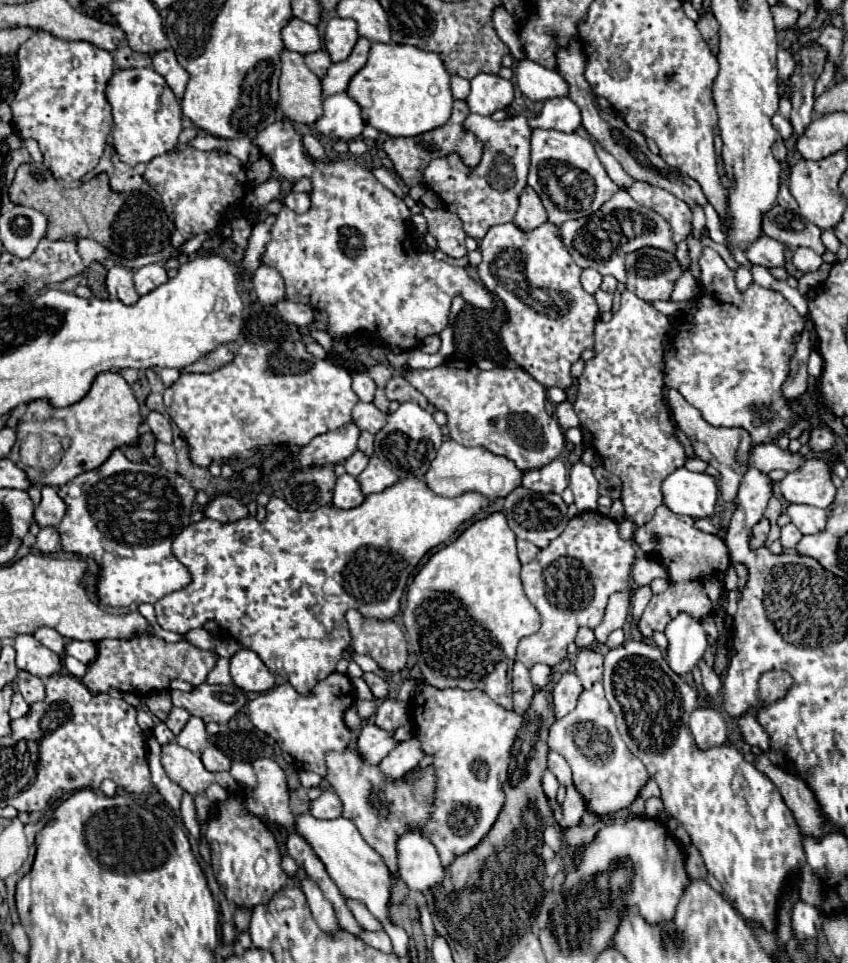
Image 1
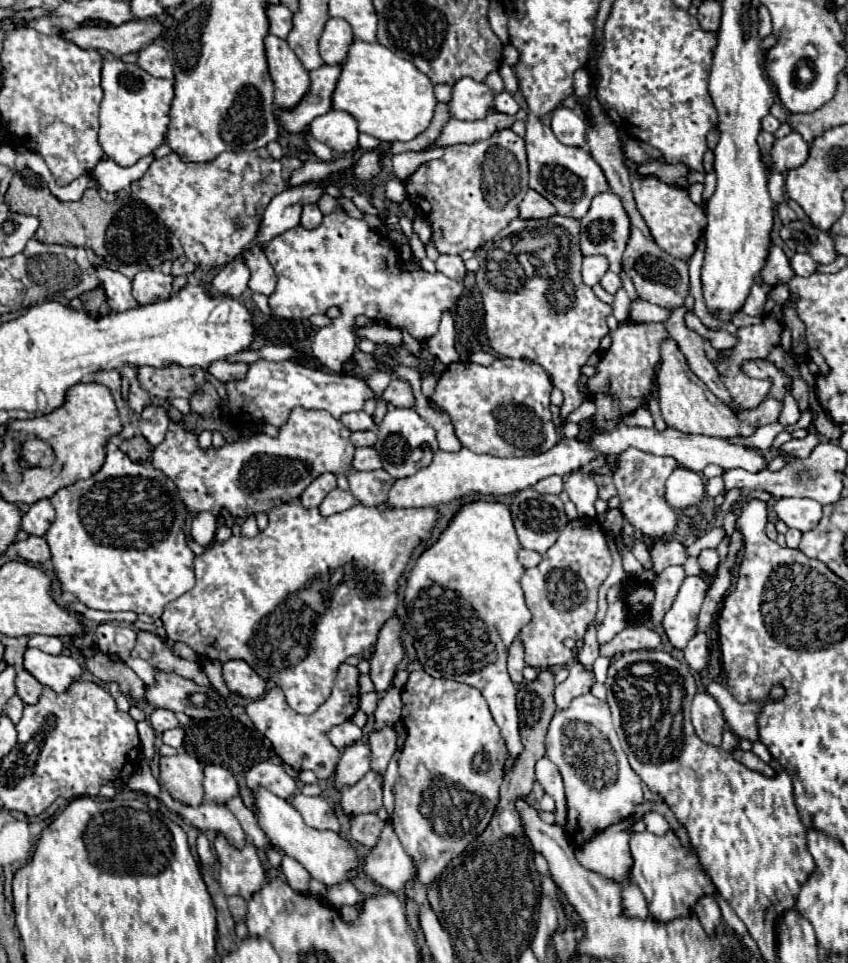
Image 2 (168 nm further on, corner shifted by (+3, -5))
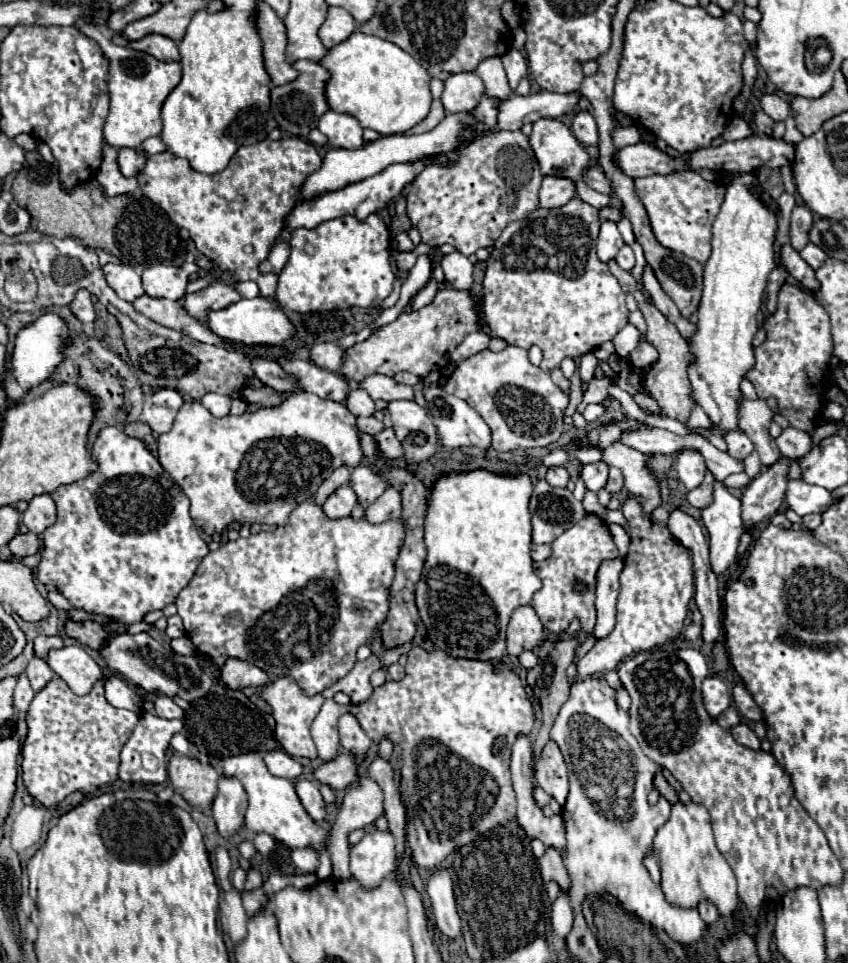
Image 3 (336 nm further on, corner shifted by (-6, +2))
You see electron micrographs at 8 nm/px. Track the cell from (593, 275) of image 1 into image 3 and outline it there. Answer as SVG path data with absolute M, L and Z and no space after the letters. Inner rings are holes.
M602 222L600 226L600 236L598 236L598 242L596 242L596 250L598 250L598 258L602 262L608 262L612 258L616 258L618 250L624 246L622 242L622 236L616 228L616 224L612 222Z

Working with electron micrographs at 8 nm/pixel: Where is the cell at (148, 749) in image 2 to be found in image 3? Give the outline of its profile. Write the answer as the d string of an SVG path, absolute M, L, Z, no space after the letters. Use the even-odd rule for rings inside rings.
M108 678L106 700L116 708L126 708L126 710L132 710L136 714L140 714L144 710L144 704L142 704L140 696L120 678Z

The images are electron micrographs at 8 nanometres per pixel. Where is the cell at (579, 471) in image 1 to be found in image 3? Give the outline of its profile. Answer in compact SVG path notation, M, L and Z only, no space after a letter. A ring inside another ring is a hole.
M600 462L600 464L586 464L586 466L582 466L580 476L582 476L584 484L586 484L586 490L598 494L598 490L602 490L606 486L608 466L604 462Z

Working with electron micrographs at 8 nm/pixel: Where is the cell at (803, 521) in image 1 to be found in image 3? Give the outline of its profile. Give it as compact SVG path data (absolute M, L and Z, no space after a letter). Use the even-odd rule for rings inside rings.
M790 480L786 490L786 502L798 516L822 514L832 504L832 496L826 488L812 486L802 480Z

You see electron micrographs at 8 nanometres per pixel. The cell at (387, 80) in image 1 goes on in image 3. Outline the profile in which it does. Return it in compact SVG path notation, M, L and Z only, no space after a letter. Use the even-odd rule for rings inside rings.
M354 32L348 40L330 48L320 64L330 72L326 84L330 108L356 116L362 128L372 128L382 136L404 134L430 112L432 76L408 52L388 40Z

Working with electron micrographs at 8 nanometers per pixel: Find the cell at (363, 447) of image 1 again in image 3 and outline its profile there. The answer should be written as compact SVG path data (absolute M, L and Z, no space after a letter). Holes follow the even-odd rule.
M368 416L368 418L358 418L358 430L370 436L376 436L378 432L384 430L384 424L376 418L376 416Z

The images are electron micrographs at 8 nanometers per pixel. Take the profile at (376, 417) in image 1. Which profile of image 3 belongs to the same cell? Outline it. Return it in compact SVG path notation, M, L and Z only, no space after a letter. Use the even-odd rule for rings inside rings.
M352 390L348 400L346 400L346 408L354 416L372 416L376 412L372 398L364 390Z

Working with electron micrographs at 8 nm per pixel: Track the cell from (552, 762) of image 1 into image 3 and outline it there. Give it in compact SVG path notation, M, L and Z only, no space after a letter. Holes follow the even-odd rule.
M552 740L544 746L540 760L536 760L534 764L534 778L536 778L536 784L544 788L560 806L566 802L568 768L558 746Z

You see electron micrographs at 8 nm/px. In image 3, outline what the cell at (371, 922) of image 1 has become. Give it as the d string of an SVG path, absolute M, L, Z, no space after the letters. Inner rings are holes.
M364 776L358 780L356 786L352 786L342 802L342 808L336 816L336 822L330 830L330 840L328 840L328 852L332 856L334 862L334 876L338 880L352 880L352 872L348 866L348 852L350 852L350 844L348 844L348 834L356 828L364 828L364 826L372 826L374 820L384 812L384 794L382 788L376 784L376 780L372 780L370 776Z

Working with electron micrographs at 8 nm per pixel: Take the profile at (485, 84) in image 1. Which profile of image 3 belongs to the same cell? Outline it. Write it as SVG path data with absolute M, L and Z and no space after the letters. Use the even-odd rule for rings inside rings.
M456 74L444 82L442 104L446 112L470 112L486 94L484 82L476 74Z

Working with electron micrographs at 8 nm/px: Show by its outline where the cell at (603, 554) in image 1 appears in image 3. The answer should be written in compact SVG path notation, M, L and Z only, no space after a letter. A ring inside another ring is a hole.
M586 514L580 522L576 522L552 542L552 556L534 564L534 572L542 580L542 588L532 598L532 608L550 634L560 636L574 618L580 620L586 634L592 634L596 624L594 598L598 570L604 560L614 558L618 558L618 548L610 536L608 526L596 514Z

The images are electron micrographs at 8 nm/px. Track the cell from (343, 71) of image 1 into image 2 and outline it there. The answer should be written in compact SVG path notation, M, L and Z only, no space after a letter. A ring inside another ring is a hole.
M323 65L315 71L309 73L311 77L311 85L307 95L303 95L303 99L291 109L291 111L283 111L283 109L275 109L273 115L283 121L283 127L297 135L307 131L309 123L319 117L325 115L331 109L331 95L335 91L337 79L339 79L339 65Z

